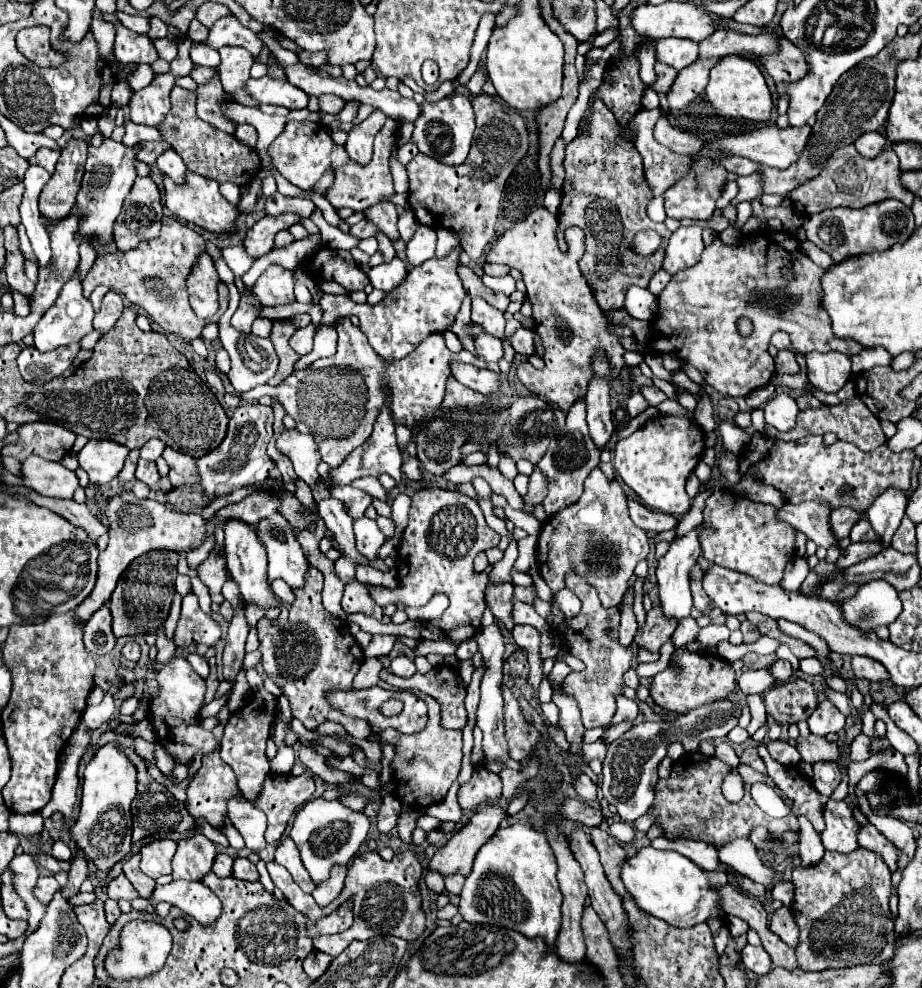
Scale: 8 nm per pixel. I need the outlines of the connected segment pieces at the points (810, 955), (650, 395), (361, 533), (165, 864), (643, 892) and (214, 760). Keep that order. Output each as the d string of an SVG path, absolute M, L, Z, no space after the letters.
M858 847L852 853L834 853L826 851L824 857L814 865L798 865L792 869L794 883L794 903L792 913L798 923L800 937L796 947L798 967L804 971L824 971L824 969L842 969L852 965L864 965L878 957L886 945L886 937L894 931L892 915L888 901L892 897L892 873L884 865L884 859L870 851Z
M642 387L640 393L642 393L644 399L648 401L648 405L660 405L660 403L666 399L666 395L664 395L658 387Z
M354 519L354 535L356 535L356 549L366 555L370 561L376 559L378 549L386 541L386 535L378 529L374 519Z
M154 839L140 847L140 855L142 855L140 869L148 877L158 879L160 875L166 875L172 871L170 861L174 853L176 853L176 843L172 839Z
M642 847L622 867L622 881L642 911L668 921L674 927L694 927L708 919L724 917L718 889L728 885L728 877L720 871L704 871L688 857L676 851L658 851Z
M212 751L210 755L204 755L202 765L196 773L196 777L192 779L192 783L186 789L186 809L192 815L192 819L204 819L208 821L214 829L224 829L226 827L226 819L228 819L228 811L226 811L226 803L230 797L234 799L244 799L240 787L236 787L236 779L234 779L234 771L230 765L222 763L218 751Z

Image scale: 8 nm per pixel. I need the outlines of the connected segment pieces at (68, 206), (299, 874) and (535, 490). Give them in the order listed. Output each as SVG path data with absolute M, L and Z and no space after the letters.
M70 141L62 149L56 171L40 195L40 213L48 225L58 223L62 217L70 215L84 175L86 149L88 145L84 141Z
M286 837L286 839L276 847L276 857L274 857L274 861L290 871L290 875L294 877L294 881L300 885L300 889L302 889L304 893L312 893L312 891L314 891L316 885L312 883L310 875L306 873L302 861L300 861L300 853L298 853L298 849L296 849L296 845L294 845L294 841L292 841L290 837Z
M534 467L534 473L530 475L530 489L528 489L528 495L524 497L524 501L526 501L526 511L532 511L532 505L542 503L544 497L546 497L546 475L542 475L542 473Z

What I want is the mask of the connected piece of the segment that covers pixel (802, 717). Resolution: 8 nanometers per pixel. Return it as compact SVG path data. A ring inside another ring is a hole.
M804 679L774 685L764 693L766 715L780 725L808 721L818 707L818 691Z

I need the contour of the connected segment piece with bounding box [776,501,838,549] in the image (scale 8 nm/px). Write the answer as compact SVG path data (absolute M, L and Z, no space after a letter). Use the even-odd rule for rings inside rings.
M814 501L800 505L784 503L782 507L776 509L776 515L780 521L790 523L796 531L802 531L808 539L812 539L820 547L828 549L830 545L838 545L838 541L830 533L830 525L828 525L830 507L826 503L822 505Z

